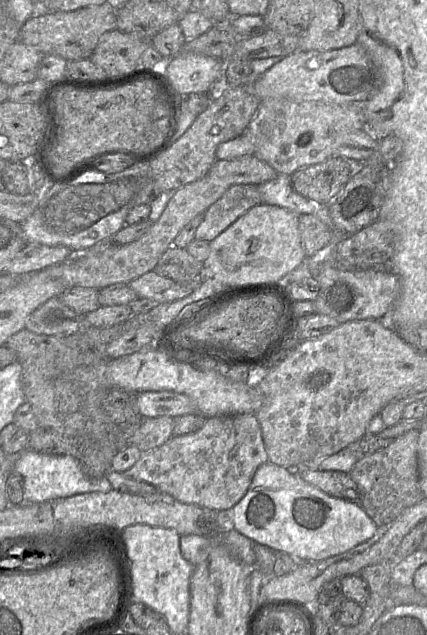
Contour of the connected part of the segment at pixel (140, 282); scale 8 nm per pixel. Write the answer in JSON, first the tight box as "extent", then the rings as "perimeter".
{"extent":[128,270,194,304],"perimeter":[[[153,270],[132,280],[128,285],[138,298],[152,299],[158,304],[182,299],[194,291],[192,288],[181,286],[170,278],[160,276]]]}

